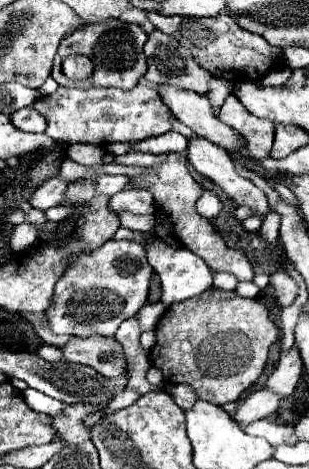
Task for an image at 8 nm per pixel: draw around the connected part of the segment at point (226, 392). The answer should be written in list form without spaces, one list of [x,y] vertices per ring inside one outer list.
[[[213,287],[193,299],[173,303],[159,321],[155,335],[157,345],[149,351],[149,359],[153,367],[163,371],[163,379],[173,385],[191,385],[197,397],[213,405],[225,405],[237,401],[243,391],[247,391],[259,379],[267,363],[269,347],[279,337],[279,329],[269,319],[269,311],[259,298],[239,297],[235,291],[223,291]]]

